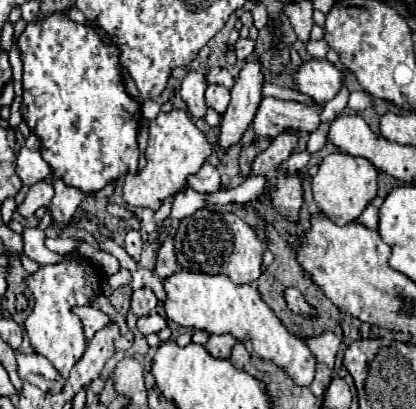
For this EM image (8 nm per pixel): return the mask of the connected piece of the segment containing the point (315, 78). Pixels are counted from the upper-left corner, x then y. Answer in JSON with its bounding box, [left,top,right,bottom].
[295,59,347,103]

